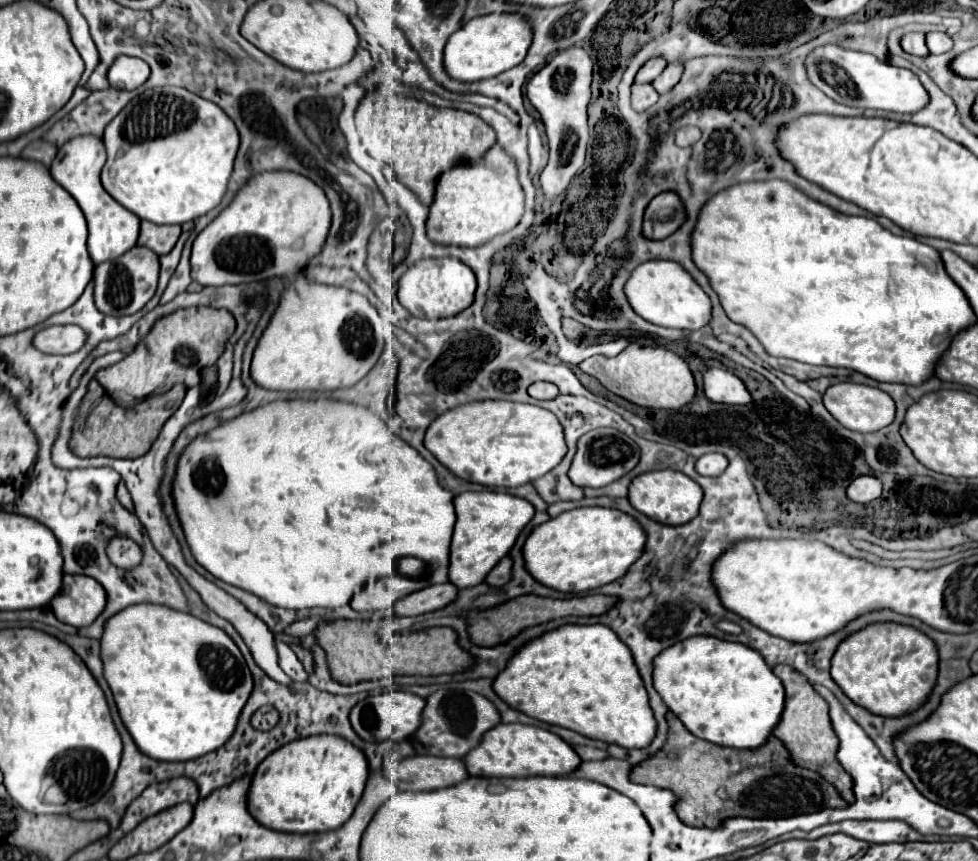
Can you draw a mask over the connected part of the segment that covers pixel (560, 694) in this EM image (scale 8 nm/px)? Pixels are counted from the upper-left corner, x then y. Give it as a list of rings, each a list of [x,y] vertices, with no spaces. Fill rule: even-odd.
[[[567,623],[527,641],[493,679],[493,691],[529,717],[625,749],[647,747],[655,737],[653,711],[631,651],[601,623]]]

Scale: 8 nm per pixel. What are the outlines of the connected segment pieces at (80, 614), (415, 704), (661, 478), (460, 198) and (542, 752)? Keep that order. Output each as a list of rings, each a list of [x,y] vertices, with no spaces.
[[[65,575],[61,591],[49,603],[61,623],[87,627],[105,609],[105,589],[87,575]]]
[[[389,691],[367,697],[357,705],[375,705],[377,709],[371,733],[365,739],[385,741],[391,737],[393,741],[401,741],[419,729],[425,699],[407,691]]]
[[[647,471],[629,485],[629,503],[635,511],[663,525],[685,525],[699,515],[703,492],[699,483],[681,471]]]
[[[493,143],[493,147],[479,159],[479,163],[459,165],[455,169],[447,169],[447,173],[441,173],[439,183],[435,183],[433,203],[429,205],[427,235],[435,243],[475,247],[475,245],[487,243],[489,239],[493,239],[499,233],[513,229],[519,223],[521,215],[523,215],[523,189],[517,181],[517,165],[503,151],[503,147],[499,143]]]
[[[499,723],[497,729],[489,729],[483,741],[463,757],[463,763],[473,777],[559,777],[573,773],[581,759],[569,743],[547,729],[523,723]]]

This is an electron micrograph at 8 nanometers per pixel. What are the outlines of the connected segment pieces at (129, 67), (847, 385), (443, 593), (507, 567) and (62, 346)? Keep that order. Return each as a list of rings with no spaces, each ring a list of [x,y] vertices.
[[[123,55],[115,59],[107,77],[109,77],[111,87],[131,91],[149,79],[149,65],[143,59]]]
[[[843,381],[843,383],[831,385],[823,393],[823,405],[843,427],[847,427],[851,431],[859,431],[859,433],[871,433],[871,431],[883,429],[885,425],[889,425],[895,419],[893,399],[887,393],[883,393],[881,389],[871,387],[871,385],[863,385],[863,383]]]
[[[451,583],[429,585],[425,589],[413,591],[413,593],[401,597],[399,601],[395,601],[395,605],[391,607],[391,613],[401,615],[401,617],[413,617],[413,615],[441,609],[447,603],[451,603],[455,597],[457,597],[457,587]]]
[[[503,557],[503,561],[499,561],[499,565],[495,565],[495,569],[491,569],[491,573],[487,573],[485,583],[491,587],[501,587],[509,579],[511,579],[511,559]]]
[[[55,325],[47,327],[33,337],[35,349],[41,353],[61,355],[61,353],[73,353],[85,343],[85,333],[77,325]]]

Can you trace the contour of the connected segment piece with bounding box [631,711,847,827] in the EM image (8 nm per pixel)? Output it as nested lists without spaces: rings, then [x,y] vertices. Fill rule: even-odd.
[[[667,711],[667,725],[667,745],[653,757],[635,765],[631,769],[631,779],[635,783],[673,791],[675,797],[679,797],[675,811],[683,823],[717,827],[719,821],[727,817],[791,817],[847,805],[835,787],[819,773],[797,767],[785,745],[775,737],[769,737],[767,745],[759,749],[743,751],[711,745],[709,741],[695,737],[671,711]]]

